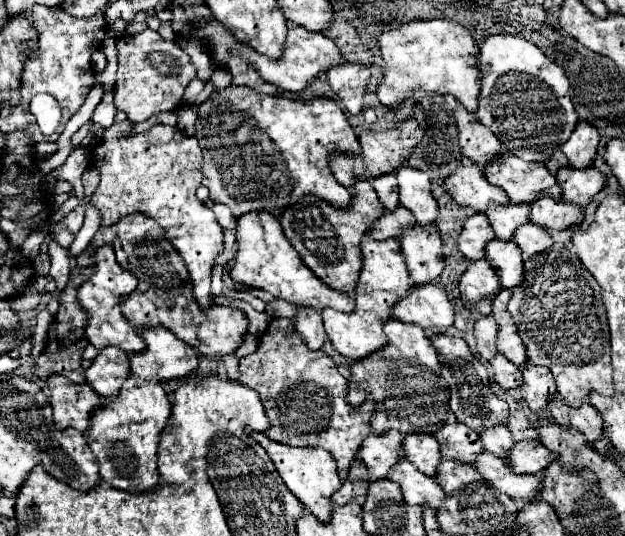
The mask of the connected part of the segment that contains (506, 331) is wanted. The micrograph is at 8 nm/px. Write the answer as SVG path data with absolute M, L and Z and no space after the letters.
M501 289L497 293L497 297L493 299L493 317L499 325L499 337L497 337L497 349L515 365L527 365L527 353L525 353L525 345L517 333L517 325L513 323L509 311L507 311L507 303L509 303L511 291L509 289Z

